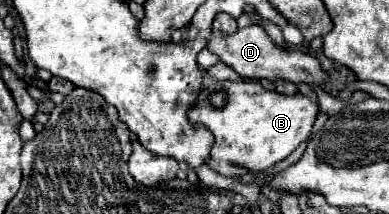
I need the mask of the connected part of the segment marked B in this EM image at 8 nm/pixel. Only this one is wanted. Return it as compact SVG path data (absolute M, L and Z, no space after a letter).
M223 81L213 87L207 85L195 107L187 113L191 123L201 123L215 135L209 167L235 179L243 169L263 171L287 159L303 141L309 139L317 115L319 103L311 101L307 95L269 91L259 81Z

